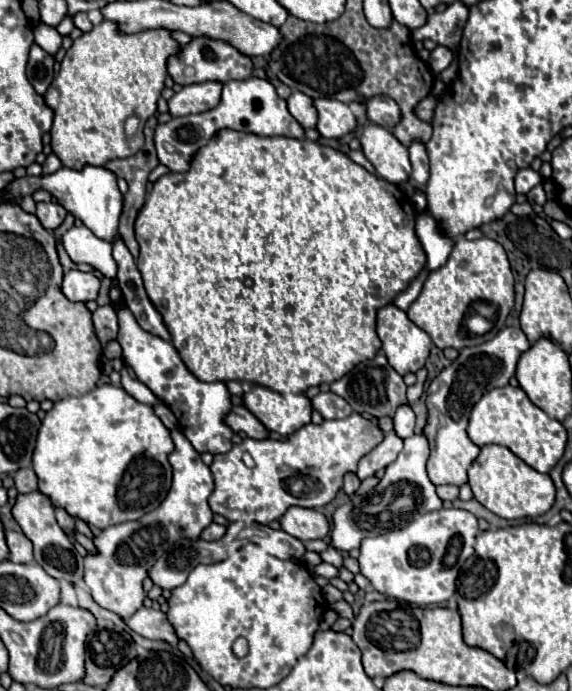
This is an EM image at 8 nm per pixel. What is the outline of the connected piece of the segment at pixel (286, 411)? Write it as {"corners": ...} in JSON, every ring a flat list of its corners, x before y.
{"corners":[[253,386,243,396,247,410,259,418,267,430,289,436,311,422,311,400,305,394,281,396,265,386]]}

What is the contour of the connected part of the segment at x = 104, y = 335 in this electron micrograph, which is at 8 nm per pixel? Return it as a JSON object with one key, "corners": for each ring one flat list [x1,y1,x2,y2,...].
{"corners":[[99,306,99,308,93,312,93,324,95,324,97,338,99,338,99,342,101,342,103,346,105,346,109,340,115,340,115,338,117,338,119,324,117,324,117,314,115,314,113,306]]}

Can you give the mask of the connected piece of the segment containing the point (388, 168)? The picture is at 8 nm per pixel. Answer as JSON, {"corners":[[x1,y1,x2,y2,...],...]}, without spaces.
{"corners":[[369,122,363,128,359,140,363,146,363,154,375,166,379,178,391,184,401,184,409,178,409,152,389,130]]}

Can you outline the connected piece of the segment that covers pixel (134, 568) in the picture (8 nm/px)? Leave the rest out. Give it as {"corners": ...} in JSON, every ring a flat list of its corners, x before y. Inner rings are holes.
{"corners":[[177,428,171,430,171,438,175,442,175,450,169,456,173,466,173,484,165,502,135,522,123,522,105,528,93,538,99,554,89,554,85,558,83,582,93,600,123,620,131,618,143,606,145,590,141,582,147,578,147,570,165,552,165,548,175,544,179,538,199,538,201,530,213,522,213,512,207,504,207,498,213,490,211,470,203,464,199,452,195,452,191,442]]}

